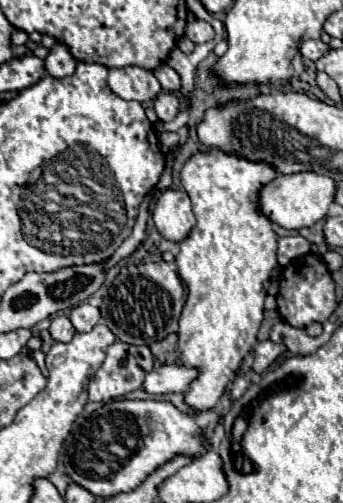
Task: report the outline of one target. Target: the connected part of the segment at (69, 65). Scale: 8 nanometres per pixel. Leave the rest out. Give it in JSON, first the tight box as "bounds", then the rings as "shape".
{"bounds":[45,42,77,78],"shape":[[[57,42],[50,49],[48,56],[45,59],[45,68],[49,76],[53,78],[65,78],[71,76],[75,72],[77,60],[73,58],[73,54],[69,52],[69,48],[61,42]]]}

